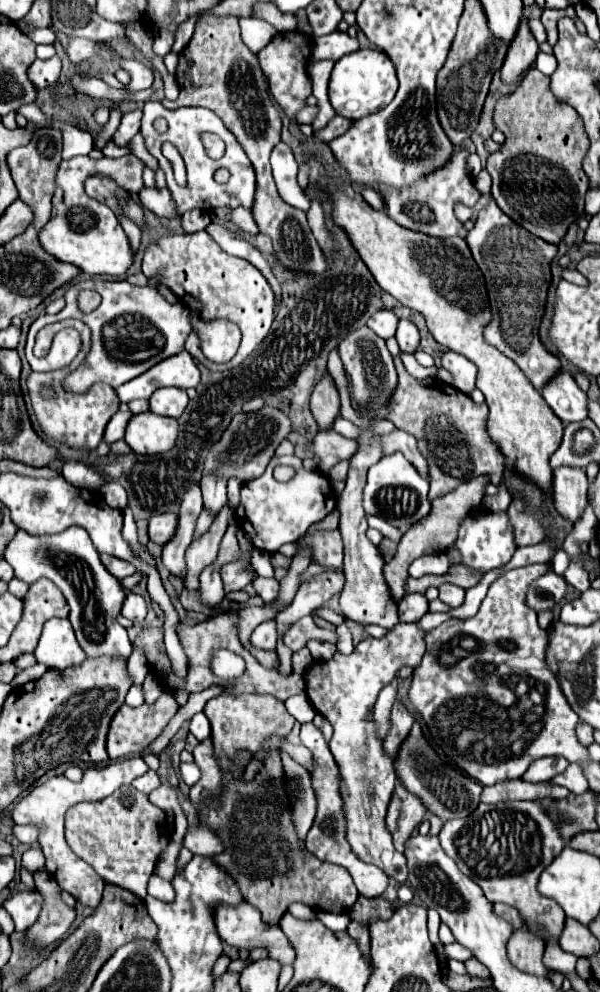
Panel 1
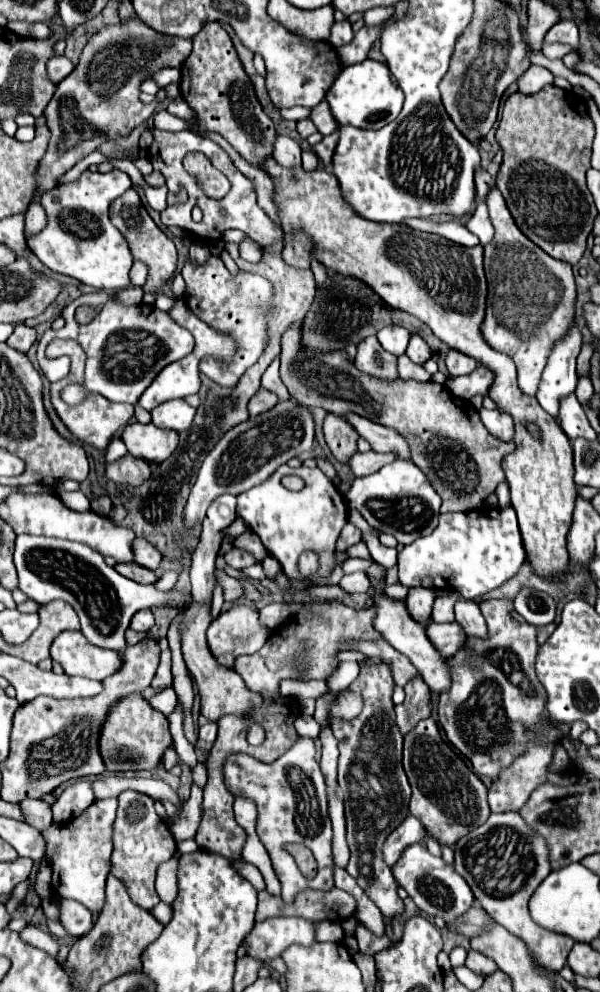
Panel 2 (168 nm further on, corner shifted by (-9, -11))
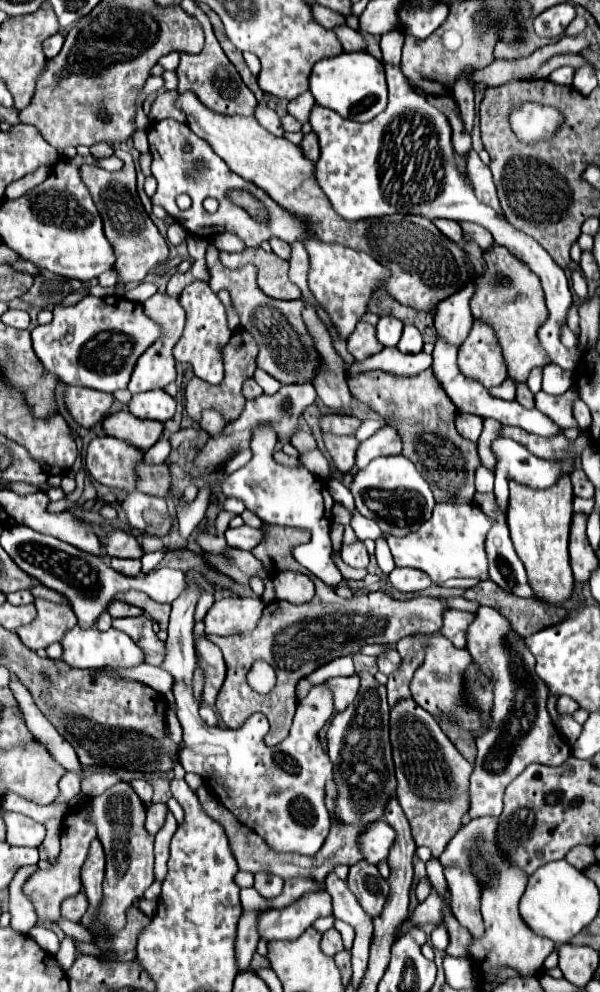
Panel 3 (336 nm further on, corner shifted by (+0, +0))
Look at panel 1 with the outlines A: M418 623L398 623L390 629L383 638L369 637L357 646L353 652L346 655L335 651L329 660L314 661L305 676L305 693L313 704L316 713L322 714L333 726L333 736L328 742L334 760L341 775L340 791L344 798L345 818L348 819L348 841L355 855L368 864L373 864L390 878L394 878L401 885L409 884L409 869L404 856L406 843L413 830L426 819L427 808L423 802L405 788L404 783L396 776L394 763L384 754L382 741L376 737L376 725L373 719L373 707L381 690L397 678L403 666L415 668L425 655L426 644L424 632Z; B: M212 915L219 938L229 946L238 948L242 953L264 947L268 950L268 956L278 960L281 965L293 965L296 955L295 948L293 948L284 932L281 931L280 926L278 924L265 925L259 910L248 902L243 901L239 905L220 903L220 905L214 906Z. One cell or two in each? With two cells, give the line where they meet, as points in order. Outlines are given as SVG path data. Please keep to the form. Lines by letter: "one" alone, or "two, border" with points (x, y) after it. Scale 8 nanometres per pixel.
A: two, border (397, 778), (386, 808), (385, 823), (390, 833), (391, 843), (403, 853)
B: one

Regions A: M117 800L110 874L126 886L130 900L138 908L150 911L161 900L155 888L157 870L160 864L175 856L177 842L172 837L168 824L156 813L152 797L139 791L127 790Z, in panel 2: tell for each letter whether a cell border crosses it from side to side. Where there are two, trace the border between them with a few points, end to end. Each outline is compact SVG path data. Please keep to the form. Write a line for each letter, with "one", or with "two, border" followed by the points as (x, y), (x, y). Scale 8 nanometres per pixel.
A: one

